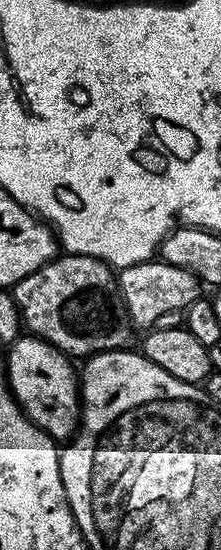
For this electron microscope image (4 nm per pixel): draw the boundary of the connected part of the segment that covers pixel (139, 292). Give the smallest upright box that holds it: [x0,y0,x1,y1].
[117,261,200,329]

